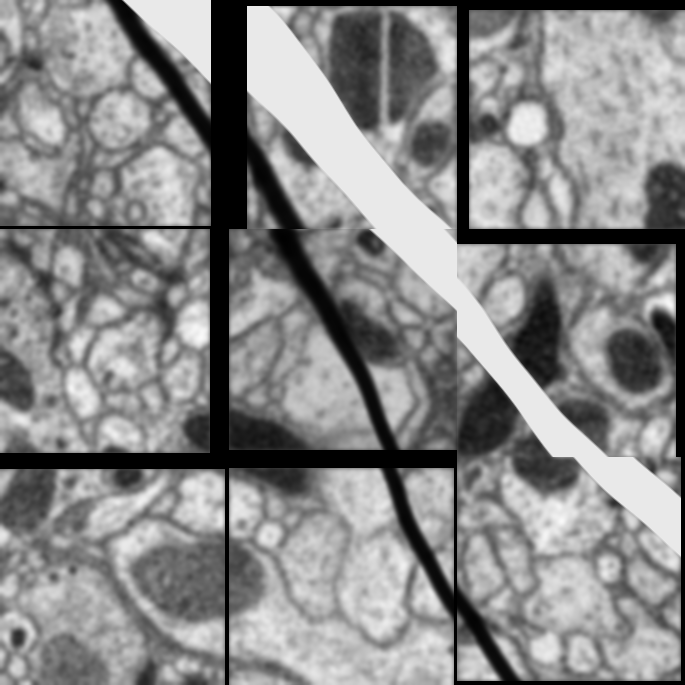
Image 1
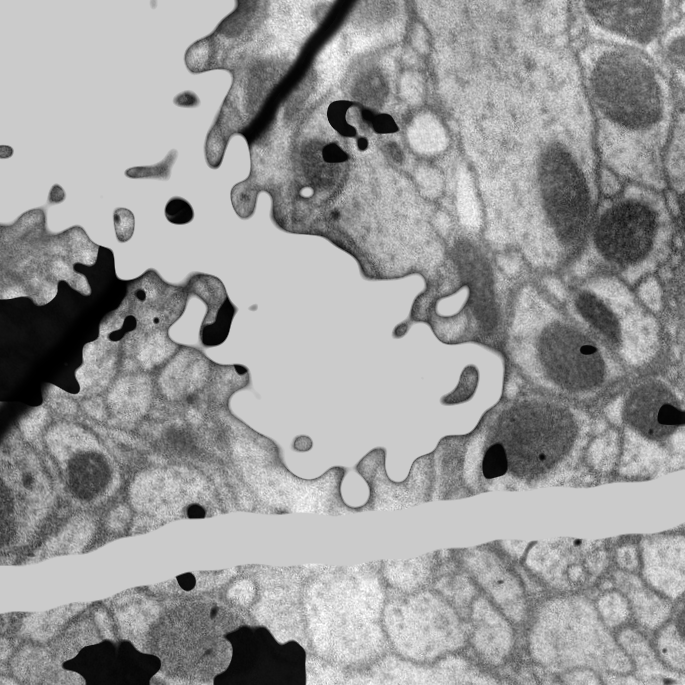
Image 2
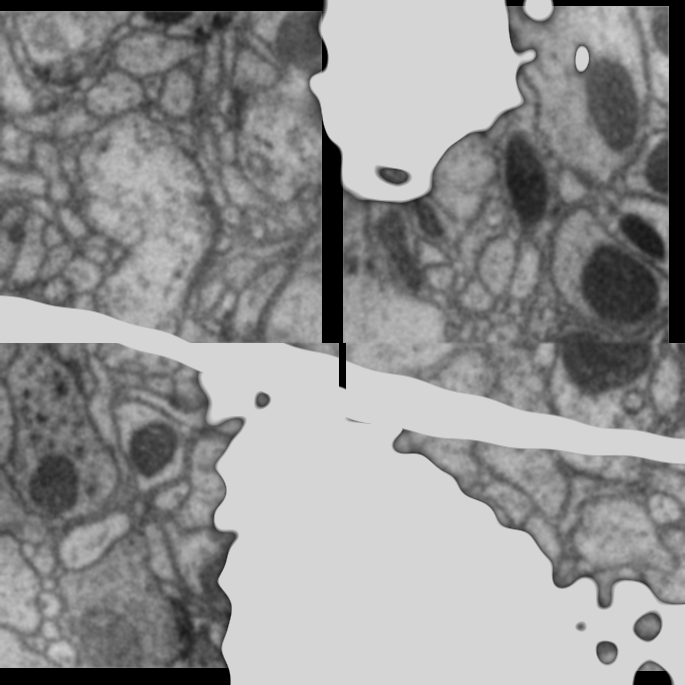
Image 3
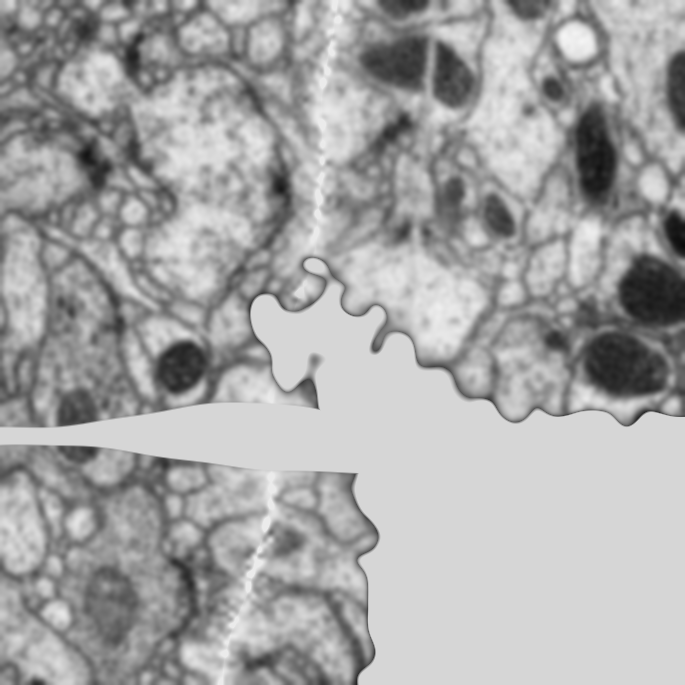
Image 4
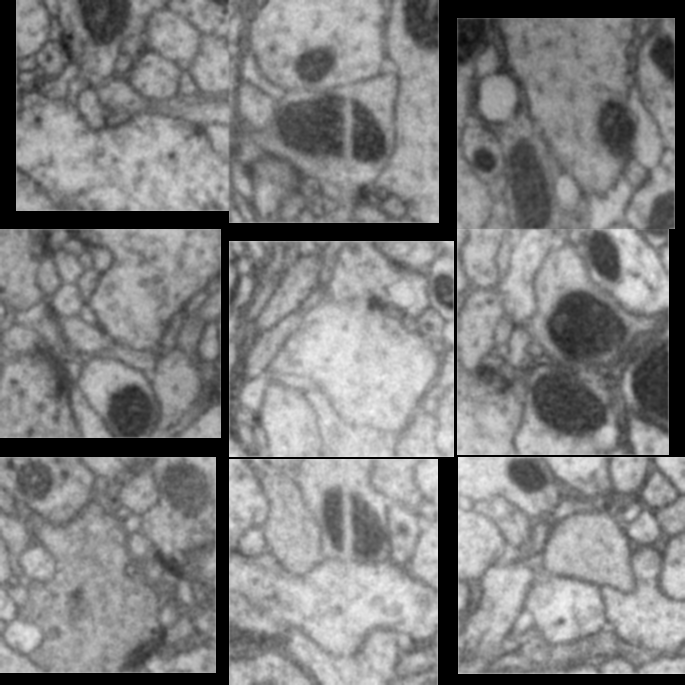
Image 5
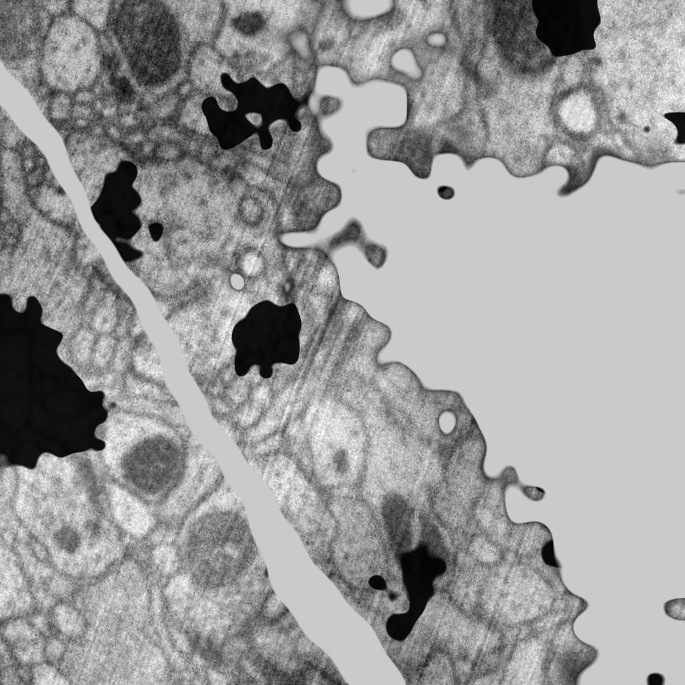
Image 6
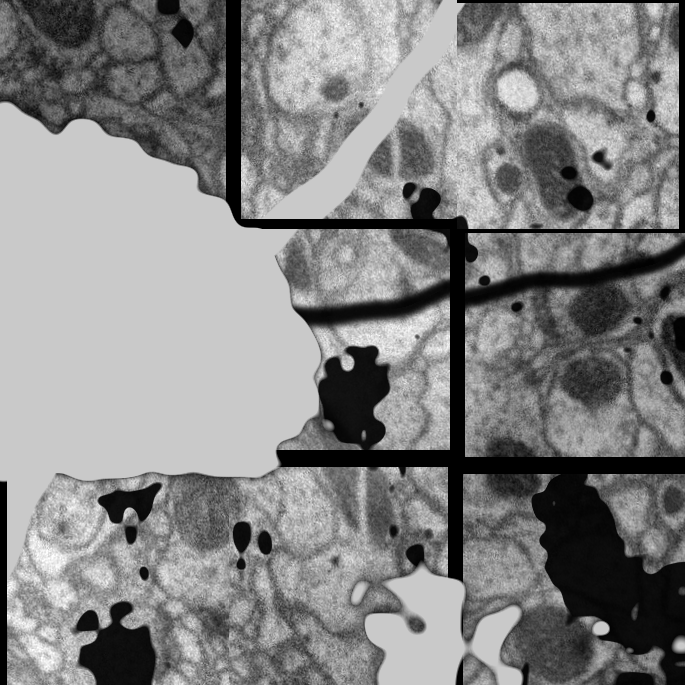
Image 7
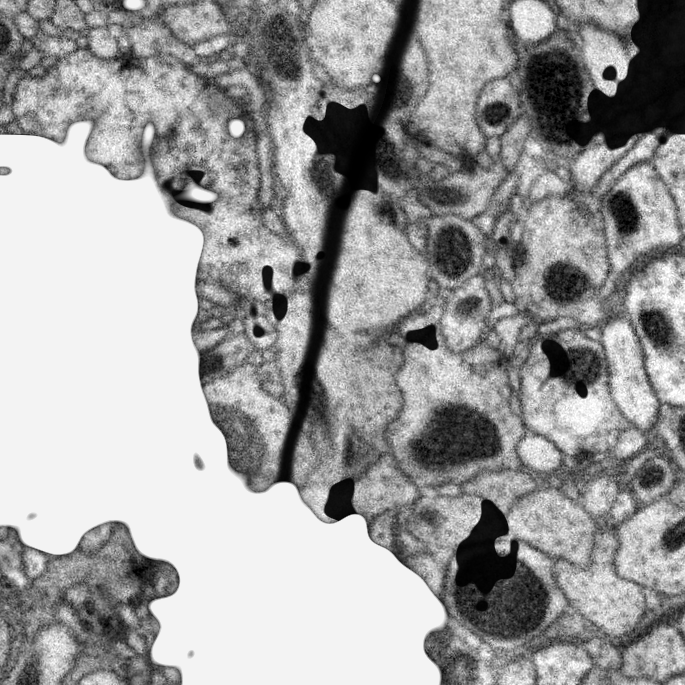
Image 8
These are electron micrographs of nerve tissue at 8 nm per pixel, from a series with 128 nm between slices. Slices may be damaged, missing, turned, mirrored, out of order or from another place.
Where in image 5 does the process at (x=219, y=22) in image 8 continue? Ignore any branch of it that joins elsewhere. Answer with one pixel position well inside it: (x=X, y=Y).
(x=156, y=77)

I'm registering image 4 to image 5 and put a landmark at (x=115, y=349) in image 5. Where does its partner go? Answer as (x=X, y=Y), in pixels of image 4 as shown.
(x=164, y=295)

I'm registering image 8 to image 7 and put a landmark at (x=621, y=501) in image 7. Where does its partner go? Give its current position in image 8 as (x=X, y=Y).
(x=591, y=474)

